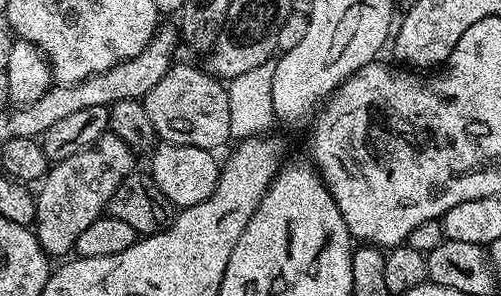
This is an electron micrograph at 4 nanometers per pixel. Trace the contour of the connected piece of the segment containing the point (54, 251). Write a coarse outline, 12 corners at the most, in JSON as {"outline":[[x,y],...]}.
{"outline":[[114,133],[55,163],[35,191],[52,260],[107,211],[137,155]]}

